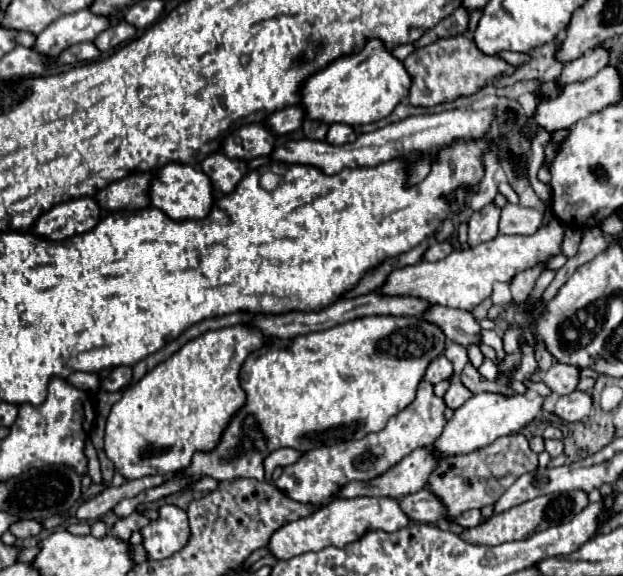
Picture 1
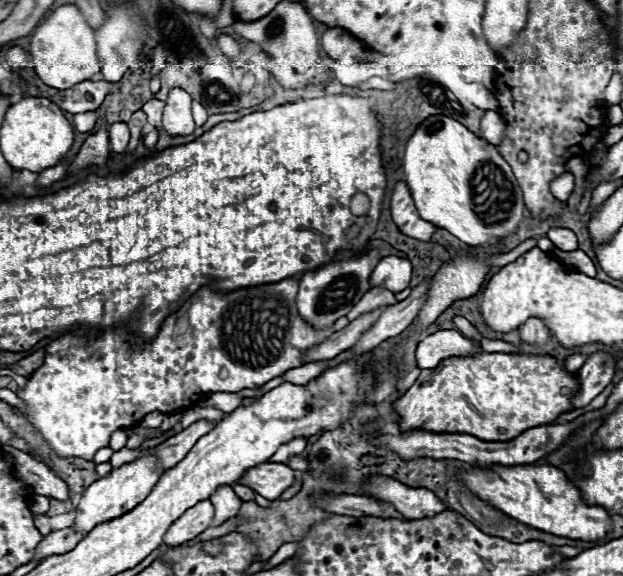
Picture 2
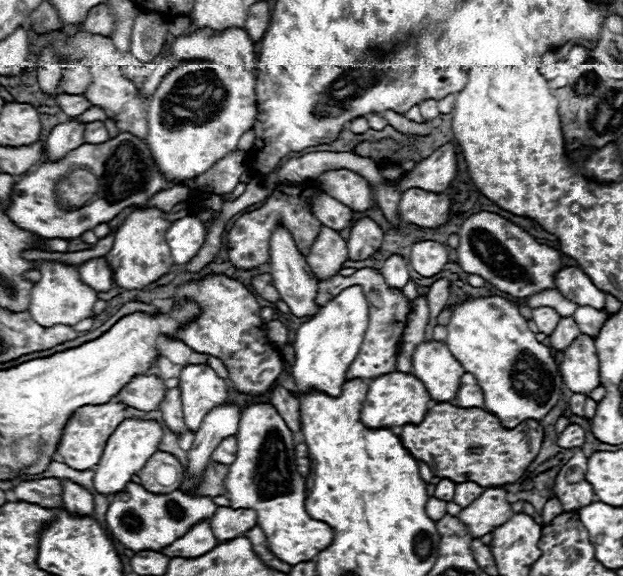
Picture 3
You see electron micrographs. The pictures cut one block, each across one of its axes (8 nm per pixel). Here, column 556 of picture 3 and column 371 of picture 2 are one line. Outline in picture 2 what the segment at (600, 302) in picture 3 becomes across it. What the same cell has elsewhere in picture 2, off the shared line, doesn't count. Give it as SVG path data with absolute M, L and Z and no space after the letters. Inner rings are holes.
M386 256L382 258L370 274L370 286L384 286L390 292L402 292L408 288L412 278L412 264L406 258Z

